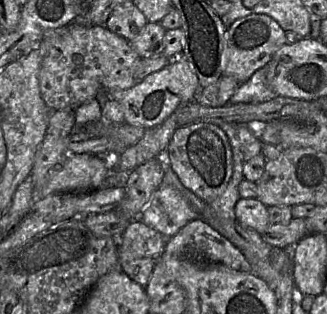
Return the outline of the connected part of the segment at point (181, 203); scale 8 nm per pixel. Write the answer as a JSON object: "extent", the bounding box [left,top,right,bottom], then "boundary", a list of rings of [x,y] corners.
{"extent":[140,183,201,238],"boundary":[[[162,183],[152,194],[140,219],[170,238],[189,222],[201,218],[195,208],[174,187]]]}

